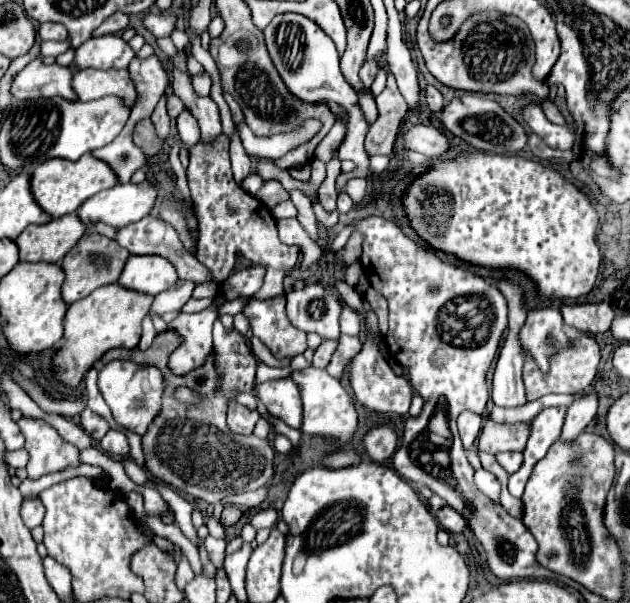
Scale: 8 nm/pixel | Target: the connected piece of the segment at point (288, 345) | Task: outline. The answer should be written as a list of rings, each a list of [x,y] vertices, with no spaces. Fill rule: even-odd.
[[[285,297],[269,301],[251,299],[243,313],[251,321],[253,335],[269,347],[275,359],[293,359],[307,349],[307,333],[291,327],[285,315]]]

